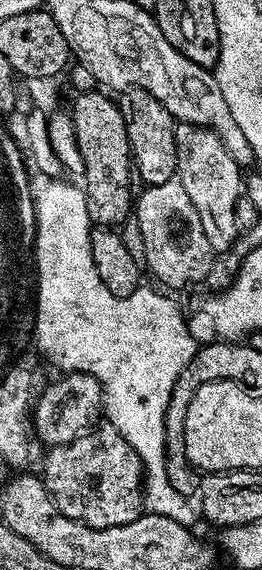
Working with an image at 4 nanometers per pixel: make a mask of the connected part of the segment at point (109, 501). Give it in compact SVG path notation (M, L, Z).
M104 424L102 428L85 432L72 442L67 442L61 446L51 447L44 458L44 471L42 477L44 486L50 492L58 512L62 516L70 516L70 520L78 520L90 528L114 528L122 524L130 524L138 520L144 510L144 469L140 463L140 458L122 440L122 436L114 427Z

